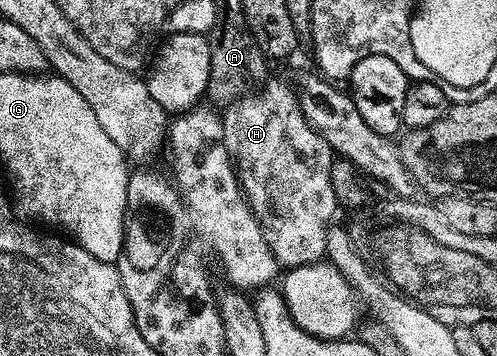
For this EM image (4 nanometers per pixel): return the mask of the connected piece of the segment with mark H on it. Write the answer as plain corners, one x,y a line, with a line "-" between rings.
268,77
263,88
252,94
242,95
228,103
222,111
224,144
229,158
237,173
237,181
255,215
270,214
273,219
269,226
273,229
268,235
268,242
273,254
282,267
309,266
313,262
322,261
326,257
327,227
333,209
339,203
331,188
330,164
335,153
326,140
318,134
302,112
300,97
293,89
279,78

